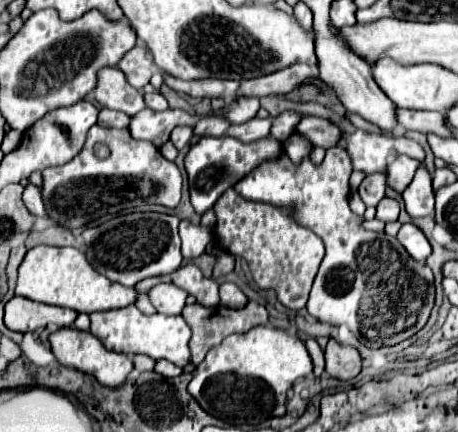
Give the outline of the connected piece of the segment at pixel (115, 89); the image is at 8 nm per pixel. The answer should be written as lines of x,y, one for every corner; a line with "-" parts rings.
103,68
97,72
97,84
93,88
93,98
111,110
121,110
129,116
145,108
143,94
133,90
125,82
125,76
117,68

